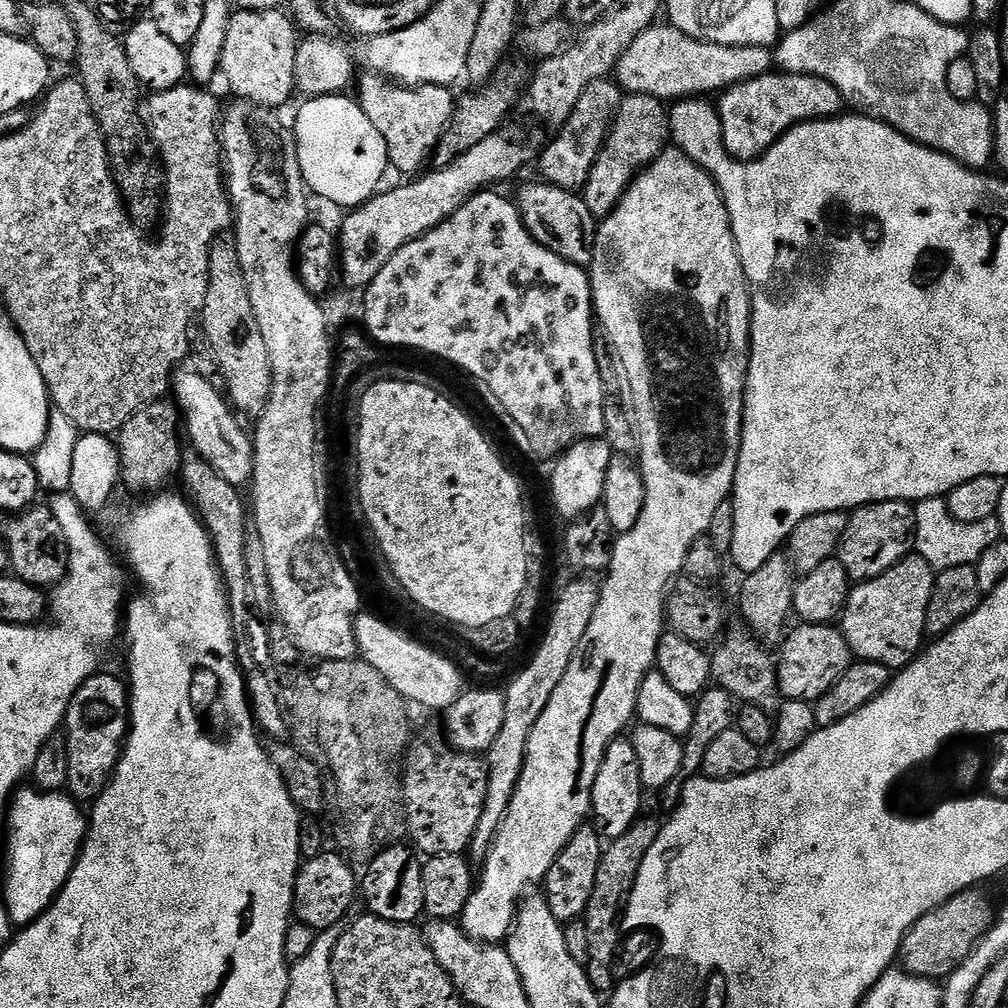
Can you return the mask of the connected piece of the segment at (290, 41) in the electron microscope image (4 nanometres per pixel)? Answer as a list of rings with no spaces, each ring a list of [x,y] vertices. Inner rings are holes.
[[[280,8],[261,12],[237,11],[226,30],[220,60],[222,80],[224,76],[225,82],[232,87],[236,95],[233,97],[260,108],[280,110],[294,93],[297,43],[298,29],[287,11]]]

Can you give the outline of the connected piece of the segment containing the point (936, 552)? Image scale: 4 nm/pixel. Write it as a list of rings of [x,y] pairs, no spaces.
[[[943,499],[922,500],[915,505],[916,534],[914,537],[915,555],[921,556],[934,570],[943,570],[950,566],[975,566],[978,558],[1002,539],[1000,521],[995,516],[986,518],[986,522],[958,522],[950,514]]]

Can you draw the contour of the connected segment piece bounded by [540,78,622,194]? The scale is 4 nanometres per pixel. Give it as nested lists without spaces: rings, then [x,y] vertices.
[[[615,79],[595,80],[586,86],[582,98],[578,98],[578,106],[574,106],[570,118],[553,135],[556,137],[545,146],[540,156],[543,183],[553,184],[567,192],[583,193],[590,178],[590,170],[608,143],[608,134],[616,121],[621,99],[622,89]]]

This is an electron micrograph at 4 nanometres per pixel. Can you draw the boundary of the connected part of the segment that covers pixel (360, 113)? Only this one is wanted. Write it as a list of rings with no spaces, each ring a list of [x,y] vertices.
[[[348,94],[318,96],[303,102],[294,123],[294,135],[305,185],[322,199],[341,204],[344,210],[359,208],[377,195],[380,179],[390,168],[382,134],[374,130],[374,122]]]

